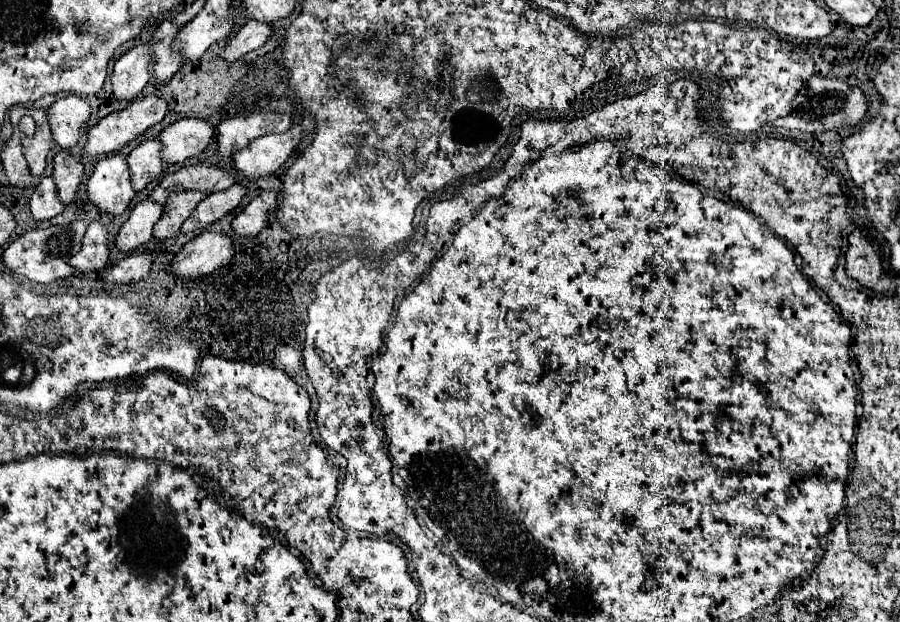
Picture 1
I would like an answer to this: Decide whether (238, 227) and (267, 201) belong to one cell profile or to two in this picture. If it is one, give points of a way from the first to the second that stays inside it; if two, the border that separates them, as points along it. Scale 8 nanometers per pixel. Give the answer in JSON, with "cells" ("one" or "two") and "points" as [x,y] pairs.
{"cells":"one","points":[[244,222],[264,206]]}

